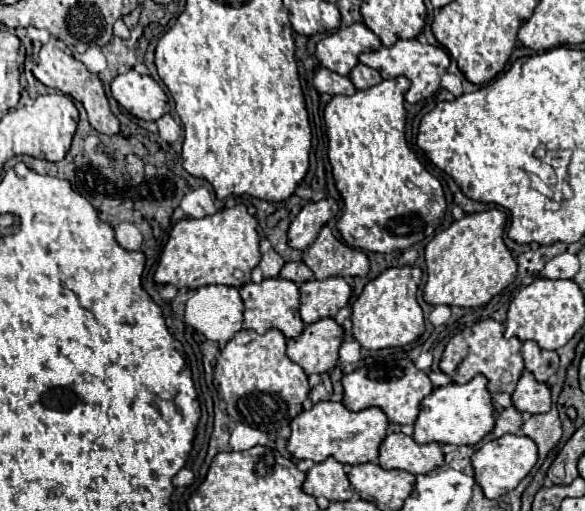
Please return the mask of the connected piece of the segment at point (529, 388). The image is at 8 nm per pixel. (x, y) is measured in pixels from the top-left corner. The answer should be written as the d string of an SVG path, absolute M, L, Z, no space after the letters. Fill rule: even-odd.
M522 371L522 377L512 393L512 405L520 413L548 413L550 411L550 389L546 383L538 383L530 371Z

